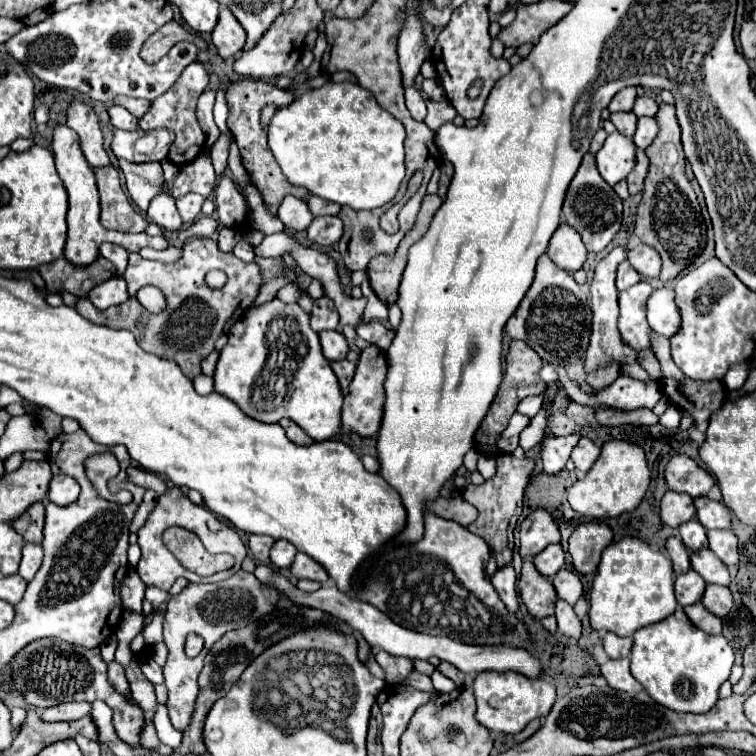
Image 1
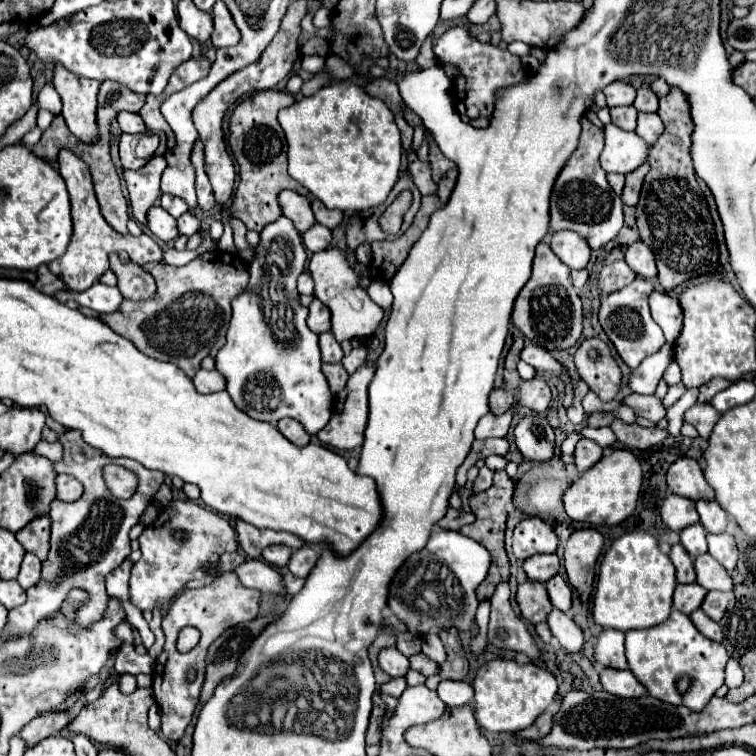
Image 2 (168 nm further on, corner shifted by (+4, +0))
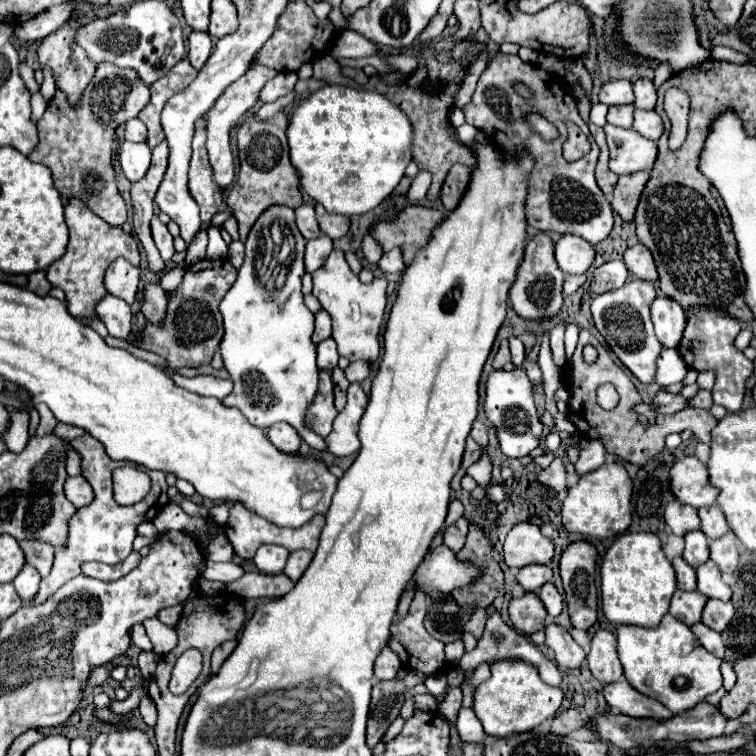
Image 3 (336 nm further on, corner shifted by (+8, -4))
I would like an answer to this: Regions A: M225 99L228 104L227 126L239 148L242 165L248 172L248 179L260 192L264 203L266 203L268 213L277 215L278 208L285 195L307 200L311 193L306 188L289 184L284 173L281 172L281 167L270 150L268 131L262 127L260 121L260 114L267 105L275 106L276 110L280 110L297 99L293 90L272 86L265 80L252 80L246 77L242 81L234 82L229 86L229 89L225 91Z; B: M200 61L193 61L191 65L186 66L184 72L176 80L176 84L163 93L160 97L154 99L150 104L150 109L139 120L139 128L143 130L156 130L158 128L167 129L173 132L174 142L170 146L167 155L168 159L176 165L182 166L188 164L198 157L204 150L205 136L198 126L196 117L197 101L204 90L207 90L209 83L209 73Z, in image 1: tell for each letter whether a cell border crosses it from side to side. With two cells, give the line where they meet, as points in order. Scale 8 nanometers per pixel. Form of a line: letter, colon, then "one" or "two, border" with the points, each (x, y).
A: one
B: one

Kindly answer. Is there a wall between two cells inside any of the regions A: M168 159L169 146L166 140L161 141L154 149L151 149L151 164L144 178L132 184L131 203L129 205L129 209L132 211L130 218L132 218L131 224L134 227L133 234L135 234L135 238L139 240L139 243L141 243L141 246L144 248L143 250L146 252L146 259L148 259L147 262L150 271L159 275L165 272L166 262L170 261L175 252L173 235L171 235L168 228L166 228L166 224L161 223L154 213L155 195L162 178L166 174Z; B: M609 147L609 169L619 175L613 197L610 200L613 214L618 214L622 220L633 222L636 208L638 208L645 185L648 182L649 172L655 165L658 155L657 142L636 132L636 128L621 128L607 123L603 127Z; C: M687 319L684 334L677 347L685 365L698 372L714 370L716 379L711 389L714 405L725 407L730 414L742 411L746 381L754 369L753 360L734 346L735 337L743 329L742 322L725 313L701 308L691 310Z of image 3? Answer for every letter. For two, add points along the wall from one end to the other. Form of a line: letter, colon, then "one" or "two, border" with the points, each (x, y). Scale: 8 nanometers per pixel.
A: two, border (154, 215), (150, 219), (150, 234), (159, 255), (165, 262)
B: two, border (648, 172), (646, 170), (639, 170), (619, 176)
C: one

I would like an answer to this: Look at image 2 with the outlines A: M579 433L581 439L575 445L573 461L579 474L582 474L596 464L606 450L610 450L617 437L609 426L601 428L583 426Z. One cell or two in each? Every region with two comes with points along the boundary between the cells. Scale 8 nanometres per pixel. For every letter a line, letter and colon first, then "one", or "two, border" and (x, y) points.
A: two, border (581, 438), (588, 437), (605, 450)

